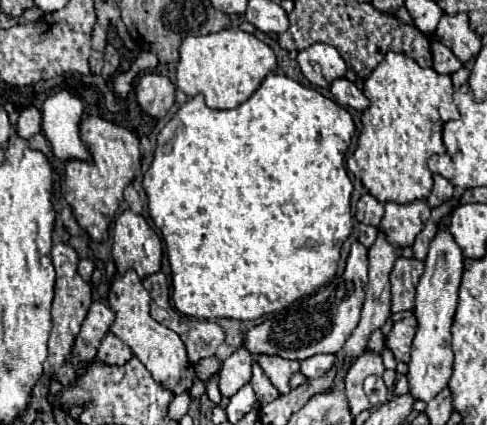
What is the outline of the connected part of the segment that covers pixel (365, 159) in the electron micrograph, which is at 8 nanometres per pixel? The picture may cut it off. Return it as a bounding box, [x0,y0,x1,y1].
[347,51,459,203]

